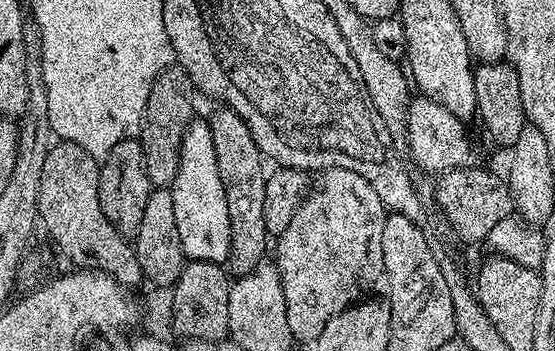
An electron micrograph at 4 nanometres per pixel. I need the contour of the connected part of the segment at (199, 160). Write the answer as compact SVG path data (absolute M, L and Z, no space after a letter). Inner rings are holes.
M208 121L190 122L179 152L179 172L171 189L175 200L175 225L179 227L179 244L183 244L186 259L224 263L231 248L231 216L227 216L227 196L223 196L223 180L219 180L215 140L211 140Z

